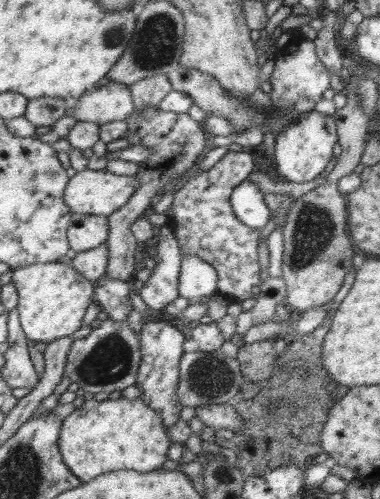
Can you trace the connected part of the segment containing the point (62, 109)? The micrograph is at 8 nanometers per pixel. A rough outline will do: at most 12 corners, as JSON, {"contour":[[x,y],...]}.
{"contour":[[32,98],[23,115],[36,127],[52,126],[71,101]]}

